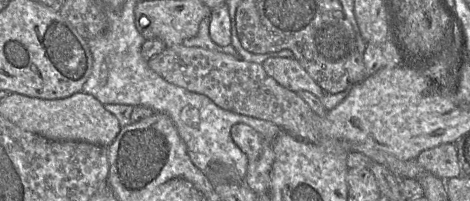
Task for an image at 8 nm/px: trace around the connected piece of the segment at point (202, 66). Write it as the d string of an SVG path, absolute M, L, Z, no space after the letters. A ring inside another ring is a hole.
M183 44L166 47L161 53L149 59L147 63L154 72L169 83L191 92L204 94L222 109L270 121L282 131L296 138L315 142L325 151L333 153L361 152L372 161L385 166L400 179L416 179L423 172L427 172L416 159L400 160L369 145L323 136L321 133L322 118L297 93L281 86L273 77L269 76L262 64L238 60L223 52L200 47L186 47Z

